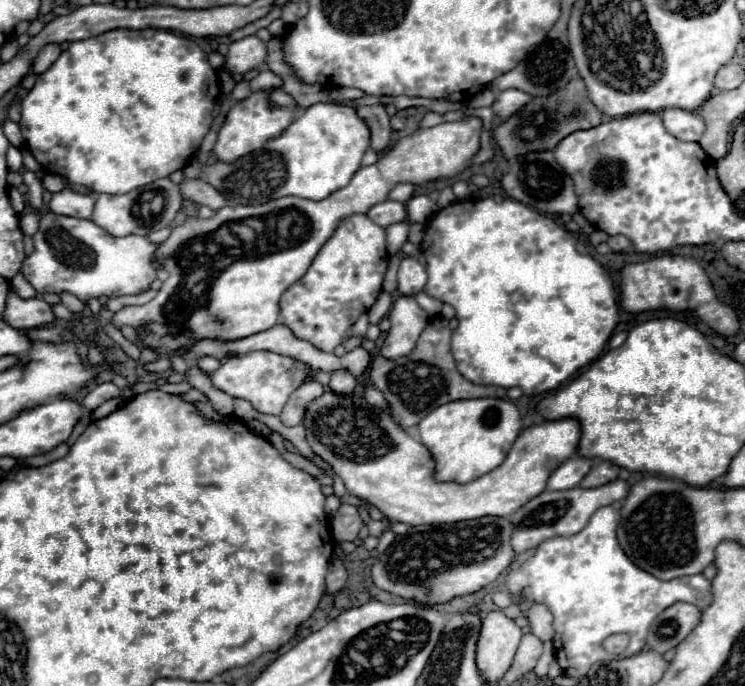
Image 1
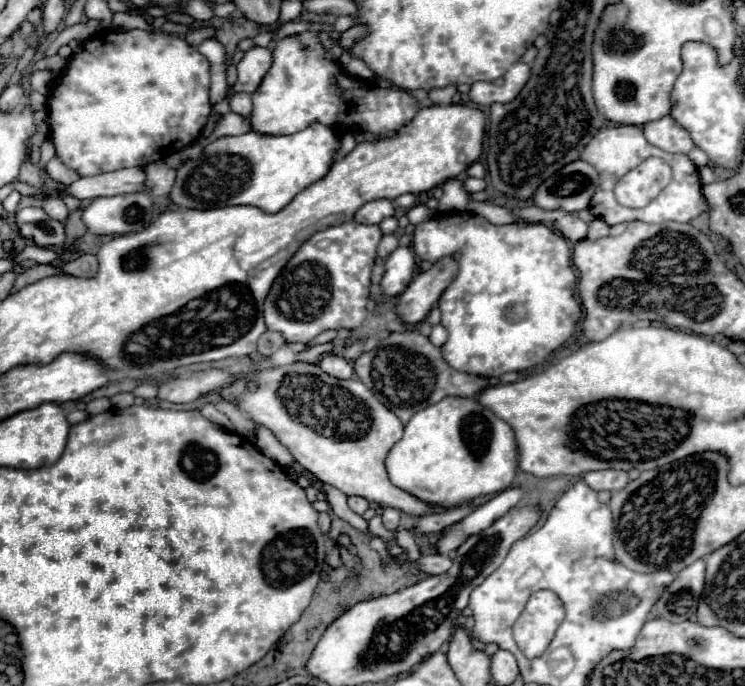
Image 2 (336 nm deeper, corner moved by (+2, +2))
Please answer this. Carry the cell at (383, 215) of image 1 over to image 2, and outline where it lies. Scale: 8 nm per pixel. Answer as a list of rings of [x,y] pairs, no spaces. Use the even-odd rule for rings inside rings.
[[[371,200],[355,212],[353,220],[359,224],[379,224],[383,218],[393,216],[393,212],[395,206],[391,200]]]

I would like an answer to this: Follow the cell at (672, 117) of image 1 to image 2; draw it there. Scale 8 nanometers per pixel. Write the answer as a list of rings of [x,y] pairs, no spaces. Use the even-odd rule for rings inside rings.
[[[659,118],[655,122],[647,122],[643,126],[645,138],[649,144],[665,150],[665,152],[677,152],[687,154],[693,148],[691,136],[685,128],[681,128],[673,118]]]

